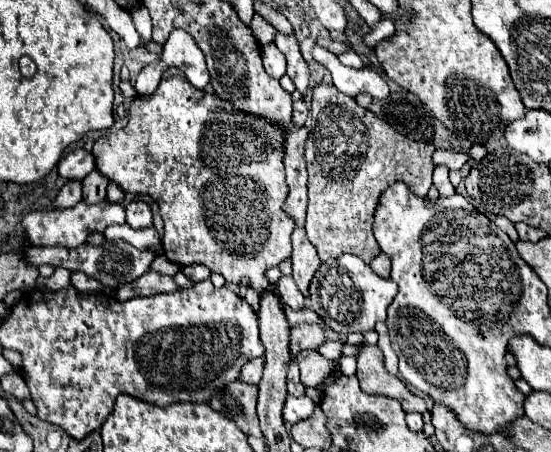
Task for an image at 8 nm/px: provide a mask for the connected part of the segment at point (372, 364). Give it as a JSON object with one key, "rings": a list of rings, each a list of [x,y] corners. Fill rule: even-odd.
{"rings":[[[356,343],[358,353],[358,369],[356,377],[360,381],[362,391],[374,393],[374,395],[386,395],[386,397],[396,397],[402,403],[402,409],[406,413],[424,413],[426,411],[426,401],[414,393],[408,391],[408,387],[394,375],[388,375],[384,369],[384,359],[382,351],[376,345],[366,345],[366,343]]]}

